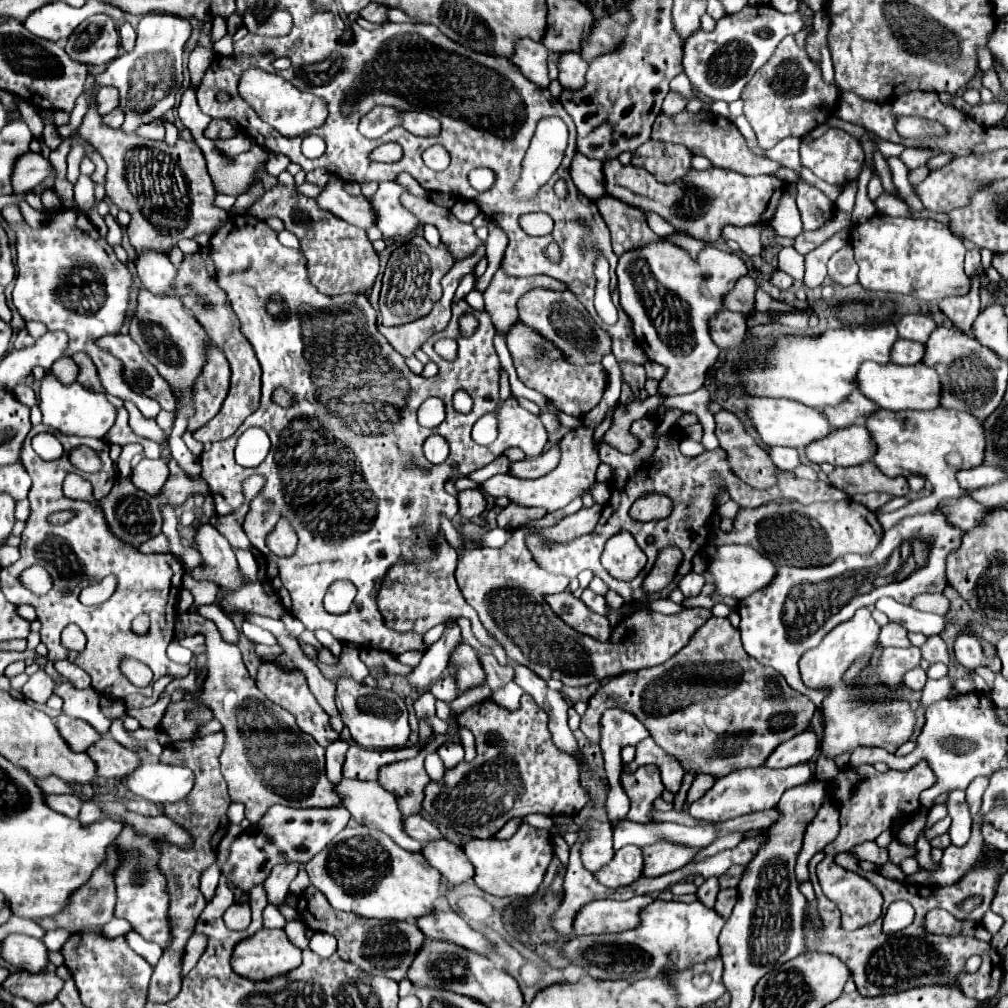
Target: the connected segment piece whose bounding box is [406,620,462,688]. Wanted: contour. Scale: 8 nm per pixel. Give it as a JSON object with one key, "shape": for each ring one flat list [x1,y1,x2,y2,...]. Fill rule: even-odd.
{"shape":[[448,620,448,624,450,626,448,626,446,634,436,644,432,644,426,650,426,654,420,660,420,664,406,676,410,686,414,686,414,688,428,688,444,674,452,650,456,650,456,646,462,642,458,624,454,620]]}

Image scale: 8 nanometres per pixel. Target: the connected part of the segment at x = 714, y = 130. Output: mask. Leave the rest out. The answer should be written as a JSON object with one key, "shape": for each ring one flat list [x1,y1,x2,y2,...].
{"shape":[[682,110,676,116,668,116,664,112,658,114,654,126,652,126,652,140,658,142,672,142,672,144,682,144,688,146,688,150,696,156,706,156,716,168,726,168,726,170,734,170,746,176,758,176,758,174,774,174,776,170,780,170,782,166,774,160,756,156,748,146,746,146,746,138,742,138,740,130,730,122,724,120,720,116,714,116,710,112,686,112]]}

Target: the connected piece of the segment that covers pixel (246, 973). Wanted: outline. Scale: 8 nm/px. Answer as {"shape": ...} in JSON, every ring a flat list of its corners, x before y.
{"shape":[[262,928,252,938,240,942,234,948,234,956,232,956,232,968,240,976,252,978,254,982,262,982,272,976,282,976,282,974,298,968,300,964,302,964,302,950,296,948,294,944,290,944,284,930,268,930,268,928]]}

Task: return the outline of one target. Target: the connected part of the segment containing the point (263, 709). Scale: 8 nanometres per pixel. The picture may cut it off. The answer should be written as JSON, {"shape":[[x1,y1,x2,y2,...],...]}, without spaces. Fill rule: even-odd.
{"shape":[[196,612,176,616,178,640,188,635,184,630,190,630,190,634,204,634,208,648,208,676,204,682,204,692,198,698,186,696,184,700,200,700,208,704,214,712,214,718,224,726,226,744,220,754,222,776,228,784,232,802,246,806,246,818,254,824,274,804,294,808,340,806,342,798,338,798,334,790,336,784,326,778,324,748,298,728,296,718,288,710,280,708,258,690,242,662,240,650,226,644,216,624]]}

